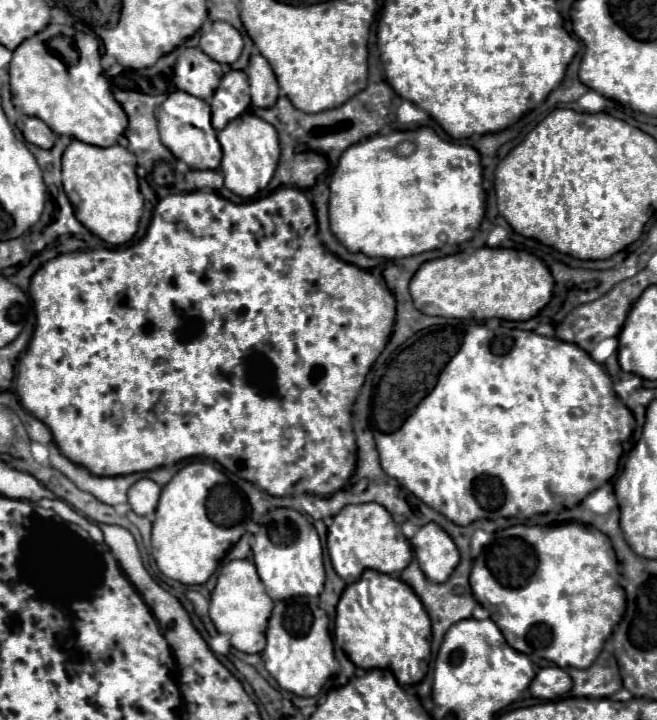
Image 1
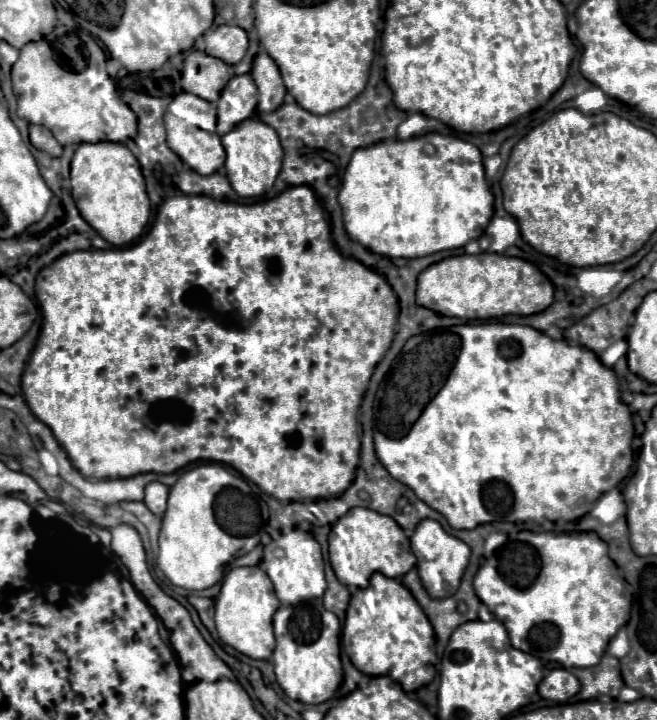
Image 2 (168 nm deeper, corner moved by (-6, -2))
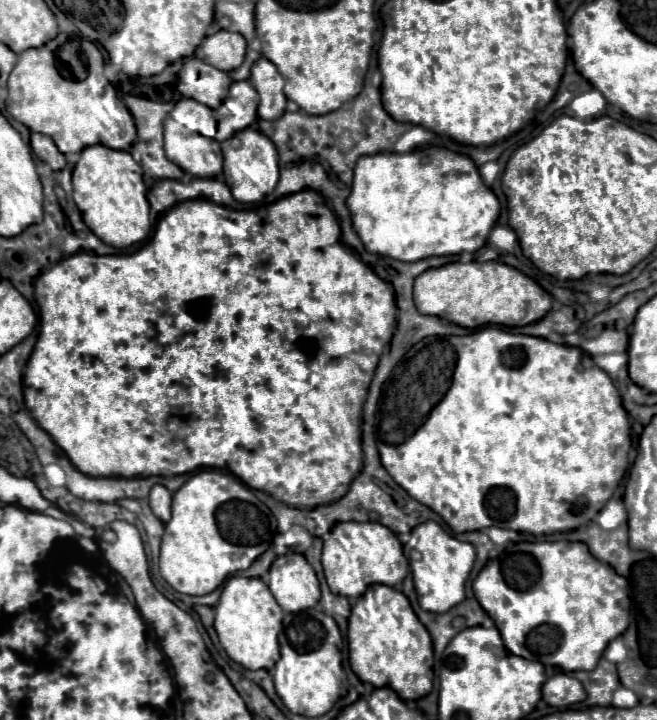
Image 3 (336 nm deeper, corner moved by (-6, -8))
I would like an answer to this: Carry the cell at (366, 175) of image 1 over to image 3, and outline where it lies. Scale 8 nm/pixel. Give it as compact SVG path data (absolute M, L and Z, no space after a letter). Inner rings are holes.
M430 146L428 150L414 150L414 152L406 152L406 154L398 154L398 152L380 152L380 154L370 154L370 156L362 156L356 162L354 168L354 180L352 180L352 192L346 200L346 206L352 214L352 226L356 230L356 234L360 236L364 248L372 254L380 254L380 256L390 256L394 260L402 260L402 262L416 262L422 258L430 258L430 256L452 256L452 254L460 254L460 252L476 252L478 248L484 246L488 232L492 230L492 226L498 220L498 212L500 212L500 202L494 196L494 192L490 188L486 188L486 184L480 178L480 172L476 168L476 164L472 164L472 160L468 156L460 156L448 148L438 148L438 146Z

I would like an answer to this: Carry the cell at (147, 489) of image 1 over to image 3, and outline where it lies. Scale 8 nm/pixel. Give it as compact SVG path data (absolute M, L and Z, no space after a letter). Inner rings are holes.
M160 484L152 486L150 496L148 496L148 502L150 502L150 508L152 508L152 512L154 512L156 518L160 518L162 522L168 522L170 520L172 492L168 492L168 488L164 488Z

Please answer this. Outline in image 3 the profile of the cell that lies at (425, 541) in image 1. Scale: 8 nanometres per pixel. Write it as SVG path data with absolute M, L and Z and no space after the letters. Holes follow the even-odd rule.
M432 520L418 524L412 530L412 536L408 544L404 546L404 554L410 562L414 586L418 592L418 602L424 610L430 612L442 612L450 610L450 606L456 606L464 598L464 584L472 570L476 552L474 546L468 542L460 542L444 532L444 528Z

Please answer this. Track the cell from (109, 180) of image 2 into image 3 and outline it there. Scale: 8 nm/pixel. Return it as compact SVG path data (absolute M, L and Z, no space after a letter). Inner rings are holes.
M96 144L82 150L80 160L72 172L74 202L82 212L84 224L106 244L126 248L144 240L150 232L150 204L146 200L146 186L142 168L124 150L112 150Z

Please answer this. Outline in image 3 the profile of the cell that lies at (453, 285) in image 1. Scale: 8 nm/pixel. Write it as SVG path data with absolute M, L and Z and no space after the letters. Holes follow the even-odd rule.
M450 262L426 270L414 280L414 304L420 314L446 318L464 328L484 324L526 326L540 320L552 308L552 296L532 278L504 262Z

